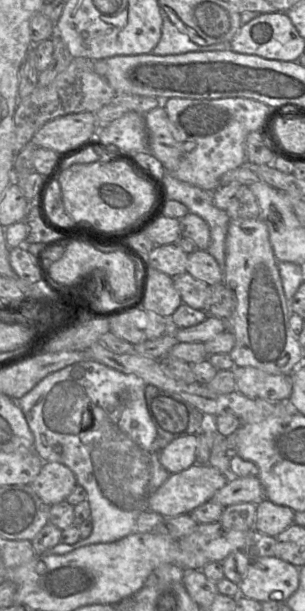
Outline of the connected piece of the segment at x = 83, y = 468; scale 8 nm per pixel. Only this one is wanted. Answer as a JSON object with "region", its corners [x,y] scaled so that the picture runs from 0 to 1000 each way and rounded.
{"region":[[[282,589],[233,596],[184,609],[164,610],[85,646],[52,655],[59,664],[82,679],[102,707],[108,709],[111,738],[128,745],[144,758],[190,756],[220,763],[243,774],[252,792],[282,802],[285,818],[298,831],[295,848],[305,856],[305,867],[295,877],[233,892],[197,887],[190,892],[164,899],[157,905],[177,908],[210,908],[272,894],[377,887],[439,872],[439,863],[452,845],[466,838],[485,835],[485,818],[492,812],[554,782],[557,774],[528,761],[521,753],[521,740],[508,736],[515,704],[498,689],[479,660],[479,632],[479,625],[439,612],[407,612],[311,589]]]}

